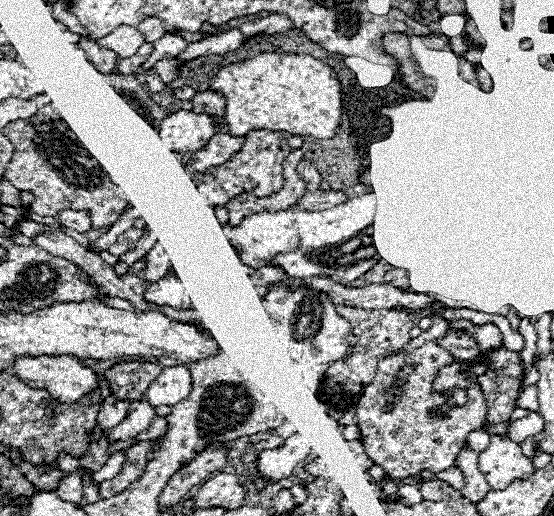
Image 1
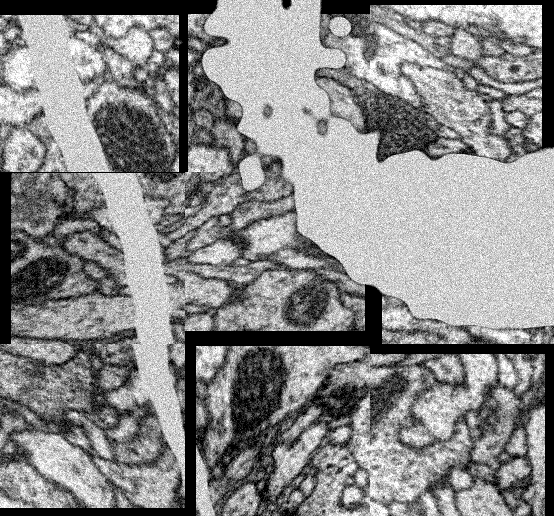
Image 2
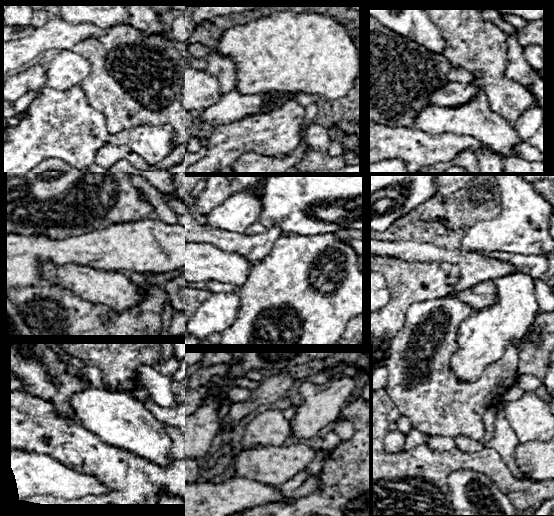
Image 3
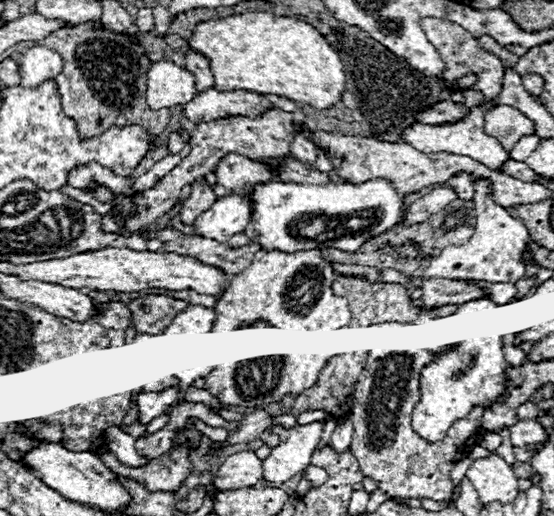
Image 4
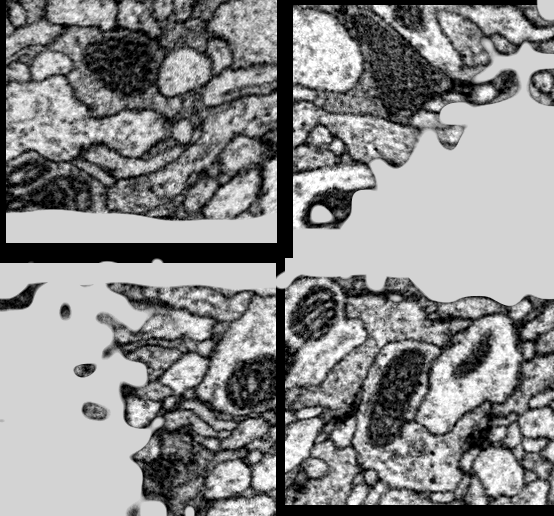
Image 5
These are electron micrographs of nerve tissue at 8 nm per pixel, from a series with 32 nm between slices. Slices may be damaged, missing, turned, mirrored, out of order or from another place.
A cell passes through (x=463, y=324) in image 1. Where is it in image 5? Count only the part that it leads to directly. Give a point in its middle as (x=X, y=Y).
(x=483, y=363)

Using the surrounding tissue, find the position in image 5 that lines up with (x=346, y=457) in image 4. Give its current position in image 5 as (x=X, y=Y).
(x=349, y=449)

